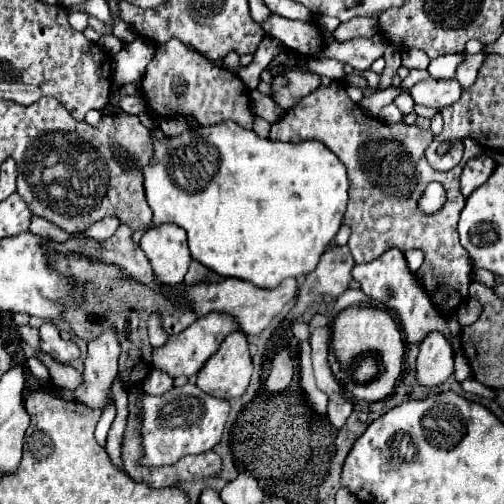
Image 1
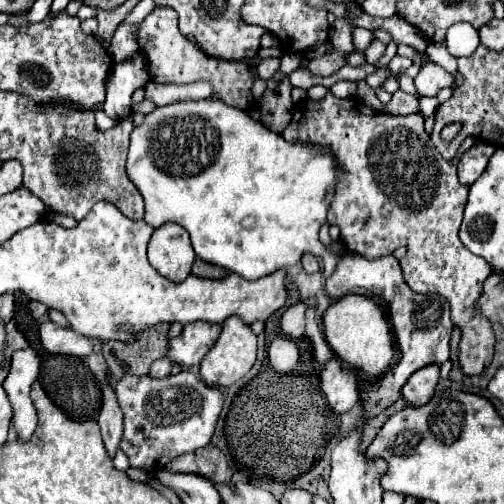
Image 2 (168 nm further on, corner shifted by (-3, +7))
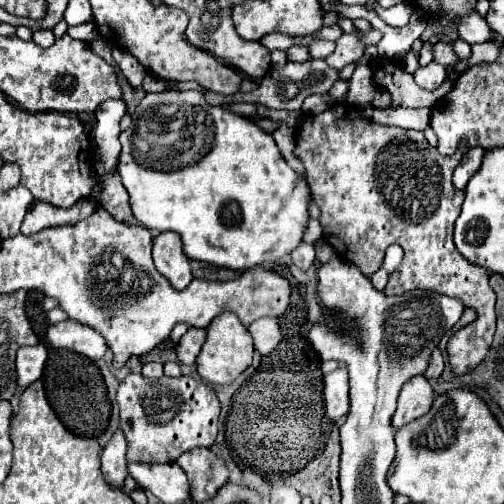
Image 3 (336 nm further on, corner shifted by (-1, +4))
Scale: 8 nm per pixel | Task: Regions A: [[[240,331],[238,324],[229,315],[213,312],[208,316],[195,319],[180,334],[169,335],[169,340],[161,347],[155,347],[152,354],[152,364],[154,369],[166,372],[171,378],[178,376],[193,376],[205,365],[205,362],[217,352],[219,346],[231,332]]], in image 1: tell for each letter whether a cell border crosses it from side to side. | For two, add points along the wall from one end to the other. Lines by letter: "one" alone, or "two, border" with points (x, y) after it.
A: one

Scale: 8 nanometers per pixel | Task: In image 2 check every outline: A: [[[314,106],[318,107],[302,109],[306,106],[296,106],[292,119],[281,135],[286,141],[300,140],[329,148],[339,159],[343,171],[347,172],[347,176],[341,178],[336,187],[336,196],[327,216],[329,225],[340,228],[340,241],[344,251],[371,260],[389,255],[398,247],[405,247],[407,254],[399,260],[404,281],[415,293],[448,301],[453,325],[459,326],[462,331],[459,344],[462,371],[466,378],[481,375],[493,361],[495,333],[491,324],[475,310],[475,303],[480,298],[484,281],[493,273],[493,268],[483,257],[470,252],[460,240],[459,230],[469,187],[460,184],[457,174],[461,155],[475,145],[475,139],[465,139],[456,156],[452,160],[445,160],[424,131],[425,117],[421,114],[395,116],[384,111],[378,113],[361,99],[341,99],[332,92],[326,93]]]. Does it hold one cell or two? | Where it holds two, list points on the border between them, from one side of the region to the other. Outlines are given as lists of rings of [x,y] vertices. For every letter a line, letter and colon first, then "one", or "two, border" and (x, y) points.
A: one

